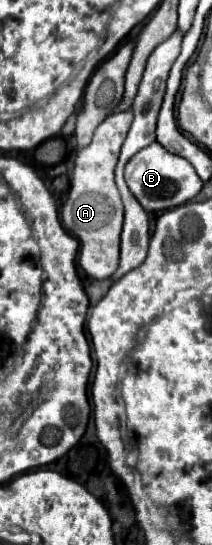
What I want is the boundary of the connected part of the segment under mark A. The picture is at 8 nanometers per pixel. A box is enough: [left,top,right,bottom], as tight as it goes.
[60,111,132,279]

